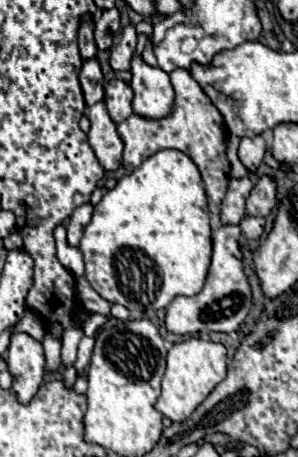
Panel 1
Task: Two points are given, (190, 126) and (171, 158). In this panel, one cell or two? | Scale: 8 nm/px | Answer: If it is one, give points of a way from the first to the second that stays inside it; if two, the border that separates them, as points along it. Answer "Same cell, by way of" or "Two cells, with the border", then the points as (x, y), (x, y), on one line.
Two cells, with the border (144, 161), (157, 153), (157, 151), (161, 151), (161, 149), (178, 149), (185, 153), (185, 155), (188, 155), (198, 168)

